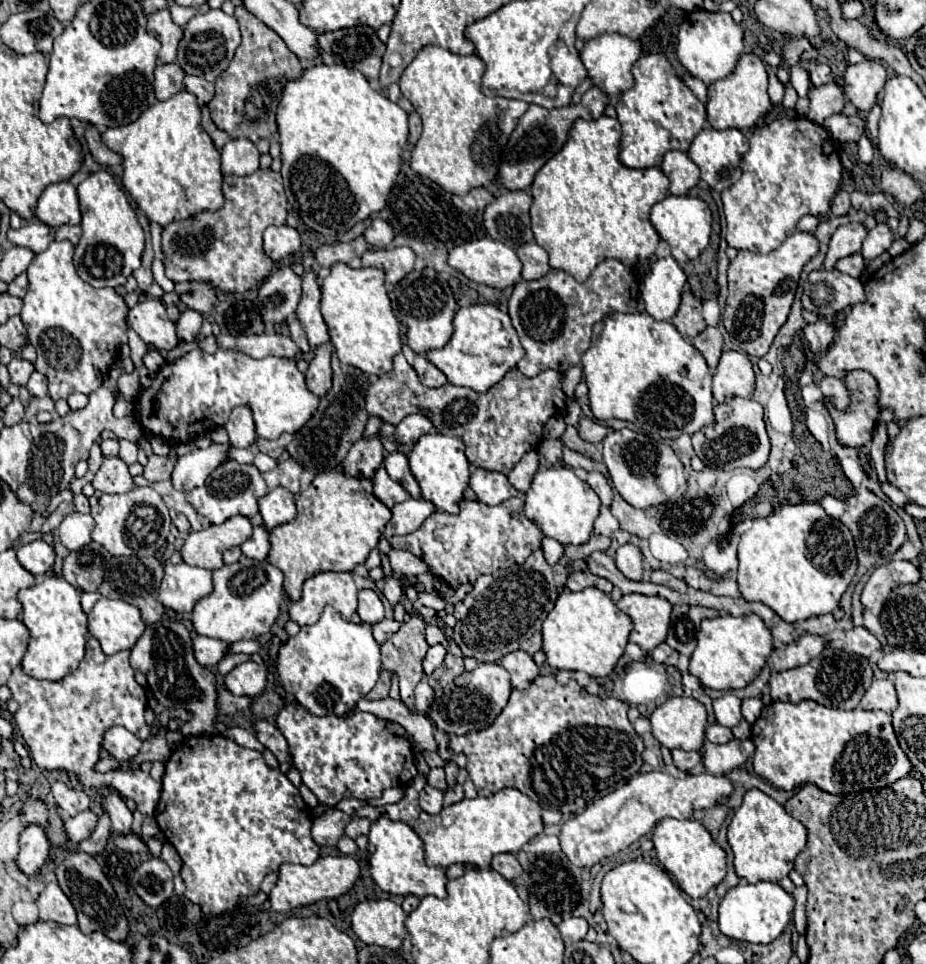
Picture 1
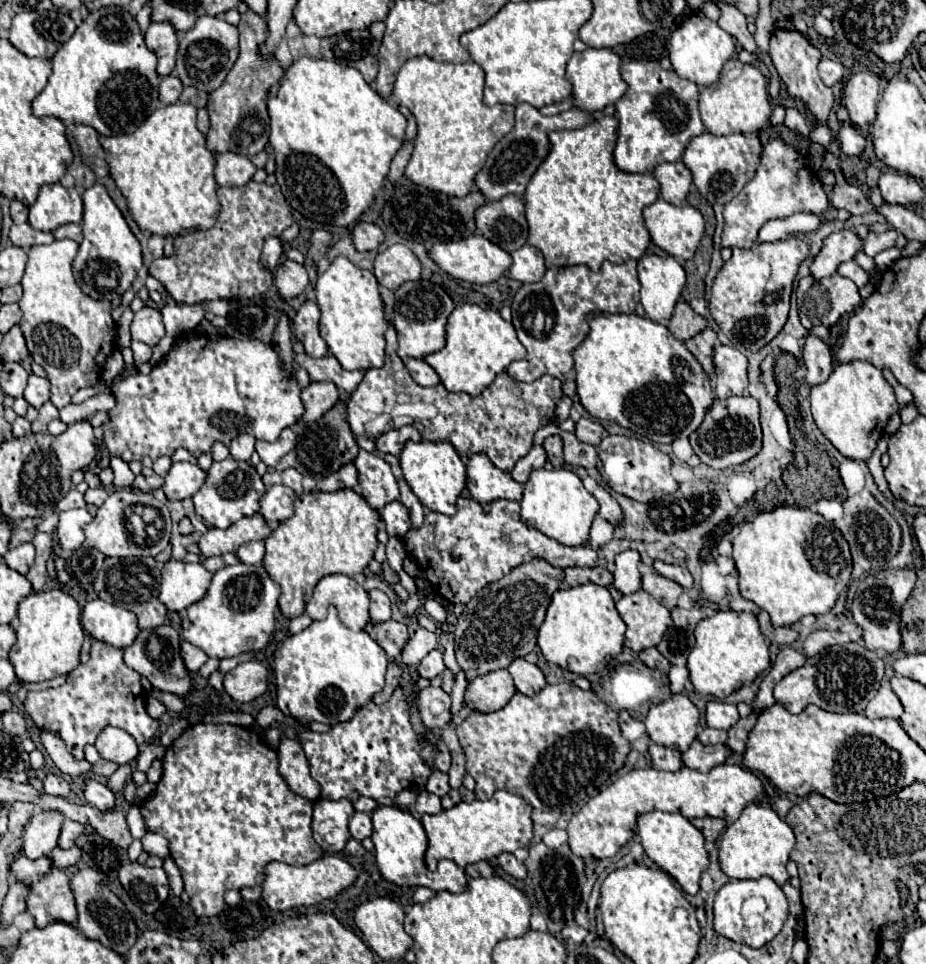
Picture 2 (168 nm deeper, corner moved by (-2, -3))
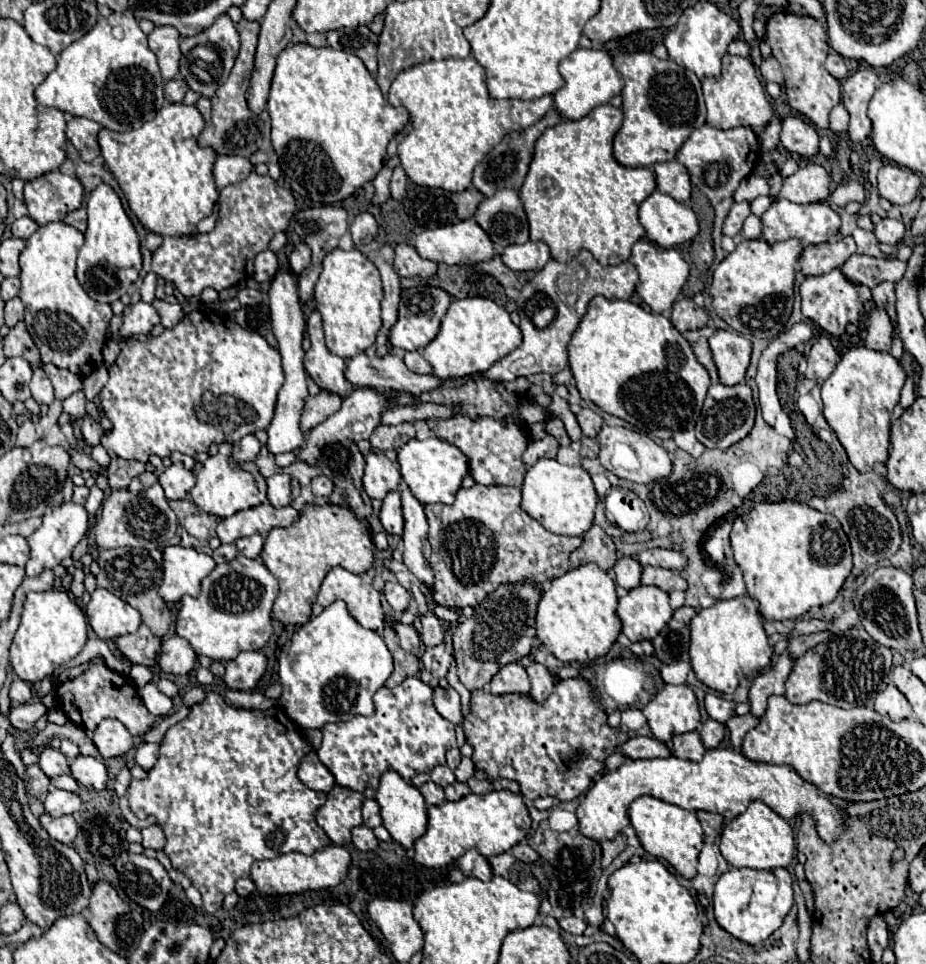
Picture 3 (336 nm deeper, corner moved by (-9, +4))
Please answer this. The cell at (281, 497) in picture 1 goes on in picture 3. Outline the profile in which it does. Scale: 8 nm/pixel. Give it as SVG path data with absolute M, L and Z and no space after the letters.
M277 473L267 479L267 499L273 507L287 507L299 497L299 481L291 475Z

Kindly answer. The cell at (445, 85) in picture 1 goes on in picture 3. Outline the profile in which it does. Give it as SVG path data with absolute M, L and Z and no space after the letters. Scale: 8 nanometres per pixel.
M443 59L443 61L427 61L415 65L407 71L401 71L389 89L389 103L393 107L403 107L411 119L411 131L405 133L403 141L397 145L397 157L401 167L405 169L409 181L423 187L437 187L443 191L463 191L471 185L471 175L475 165L499 143L505 135L513 131L523 131L535 125L547 109L553 107L553 99L549 95L541 99L491 99L485 89L485 69L473 59Z

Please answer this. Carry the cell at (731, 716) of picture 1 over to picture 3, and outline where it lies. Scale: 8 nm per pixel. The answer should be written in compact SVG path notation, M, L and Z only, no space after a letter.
M705 695L705 711L711 719L725 723L729 717L735 715L735 703L731 699L723 699L717 695Z

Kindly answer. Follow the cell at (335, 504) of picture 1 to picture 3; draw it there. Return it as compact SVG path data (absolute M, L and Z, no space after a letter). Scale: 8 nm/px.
M305 505L301 517L293 525L275 527L265 537L261 561L279 581L273 617L287 625L307 623L321 581L333 567L343 567L349 573L363 575L373 567L373 559L373 535L367 531L365 521L357 519L351 509L339 505Z

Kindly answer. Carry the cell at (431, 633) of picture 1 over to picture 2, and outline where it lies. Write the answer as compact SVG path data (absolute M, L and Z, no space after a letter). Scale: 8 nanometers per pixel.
M418 628L414 632L414 636L406 642L404 650L402 650L402 664L416 666L436 646L438 646L436 634L430 632L430 630L426 630L426 628Z

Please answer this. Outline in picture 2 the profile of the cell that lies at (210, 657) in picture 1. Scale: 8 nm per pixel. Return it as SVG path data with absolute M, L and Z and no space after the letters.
M186 640L182 642L182 658L184 658L184 664L186 664L186 668L190 672L198 672L206 664L206 660L208 660L204 650L196 648L194 644L188 644Z

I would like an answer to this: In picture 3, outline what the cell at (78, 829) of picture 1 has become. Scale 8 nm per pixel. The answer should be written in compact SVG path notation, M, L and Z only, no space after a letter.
M47 813L39 815L39 821L43 825L43 829L57 841L71 845L75 835L77 835L77 823L71 815L63 815L63 817L51 817Z

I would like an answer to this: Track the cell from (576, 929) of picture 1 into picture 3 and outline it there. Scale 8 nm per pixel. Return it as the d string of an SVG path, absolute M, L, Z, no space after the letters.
M565 917L565 919L559 919L559 925L563 931L567 933L573 933L573 935L583 935L587 923L583 919L577 919L577 917Z

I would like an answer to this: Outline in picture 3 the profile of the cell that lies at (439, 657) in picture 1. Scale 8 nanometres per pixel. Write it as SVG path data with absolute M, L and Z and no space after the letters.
M437 645L437 647L425 649L421 661L423 661L423 667L425 667L433 677L441 679L441 677L447 675L447 671L449 671L449 667L451 667L451 663L453 663L453 655L447 653L443 645Z

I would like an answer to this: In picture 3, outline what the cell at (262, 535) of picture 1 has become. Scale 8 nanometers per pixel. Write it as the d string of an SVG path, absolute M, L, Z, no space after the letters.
M251 535L251 537L241 537L235 541L239 553L243 553L249 559L257 559L259 553L263 551L263 537L261 535Z

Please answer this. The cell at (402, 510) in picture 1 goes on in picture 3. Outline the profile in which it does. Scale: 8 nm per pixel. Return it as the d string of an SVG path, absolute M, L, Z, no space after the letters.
M397 491L387 493L381 505L379 513L381 525L387 533L391 535L401 535L403 533L403 511L401 511L401 495Z

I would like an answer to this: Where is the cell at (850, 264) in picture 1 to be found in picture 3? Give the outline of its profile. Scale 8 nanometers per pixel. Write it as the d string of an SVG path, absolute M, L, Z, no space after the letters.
M851 255L841 267L843 275L851 283L865 285L869 289L877 287L883 281L897 283L903 277L905 269L907 265L895 257L877 259L877 257L867 257L867 255Z

